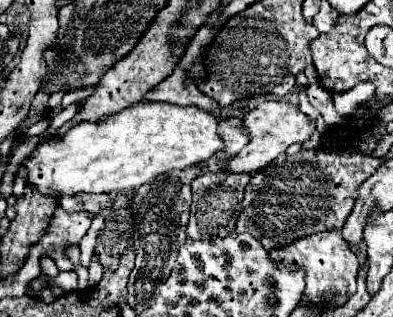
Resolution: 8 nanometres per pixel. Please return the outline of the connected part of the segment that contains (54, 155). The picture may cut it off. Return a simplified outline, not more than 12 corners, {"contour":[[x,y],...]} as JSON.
{"contour":[[140,101],[48,139],[44,195],[120,193],[224,149],[200,107]]}

